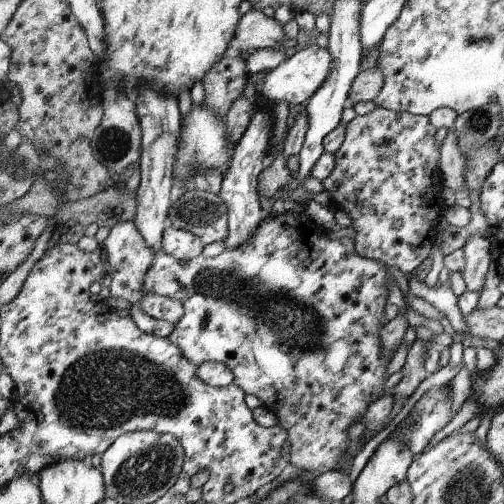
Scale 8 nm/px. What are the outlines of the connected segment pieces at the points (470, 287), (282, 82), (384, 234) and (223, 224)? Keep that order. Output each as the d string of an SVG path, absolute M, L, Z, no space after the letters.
M470 236L463 246L465 266L462 278L466 284L466 291L480 292L485 285L485 276L490 262L494 260L491 252L492 243L482 236Z
M315 39L314 44L310 44L308 48L300 50L291 58L268 70L264 76L264 82L260 83L256 90L276 102L286 101L290 106L302 104L312 98L316 90L322 86L322 82L330 76L328 74L330 68L332 68L332 56L328 48L320 48Z
M376 107L366 115L356 115L344 128L346 134L340 150L335 154L334 170L326 180L321 181L323 190L331 197L334 209L342 209L352 218L351 226L356 231L355 249L359 254L398 268L408 275L431 256L434 232L437 232L448 210L448 206L430 208L428 200L434 198L434 192L430 194L424 190L434 186L432 174L438 168L441 151L438 142L434 142L434 125L429 115L413 115Z
M191 188L172 204L168 224L195 234L204 245L226 240L228 210L221 196Z

